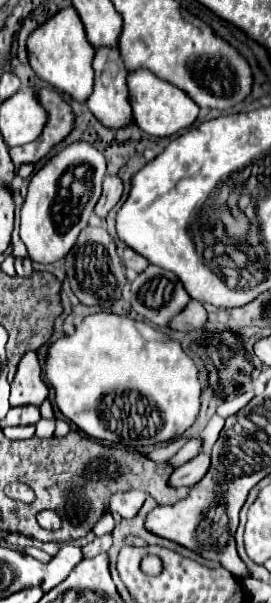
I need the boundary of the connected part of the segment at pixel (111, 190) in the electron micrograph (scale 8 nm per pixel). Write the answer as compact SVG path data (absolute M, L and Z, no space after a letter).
M106 176L104 178L104 188L102 188L102 196L94 208L94 214L100 218L106 218L106 214L112 210L112 206L116 206L116 202L122 196L122 180L118 176Z

